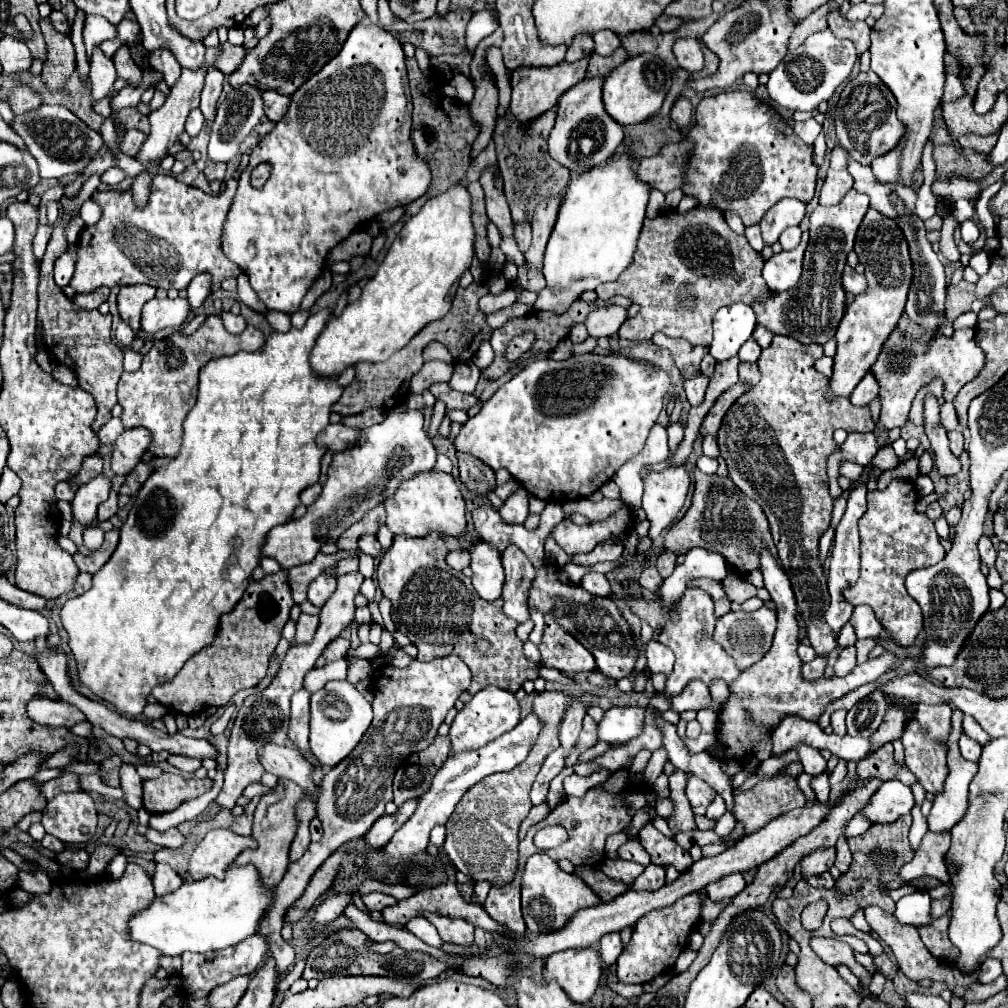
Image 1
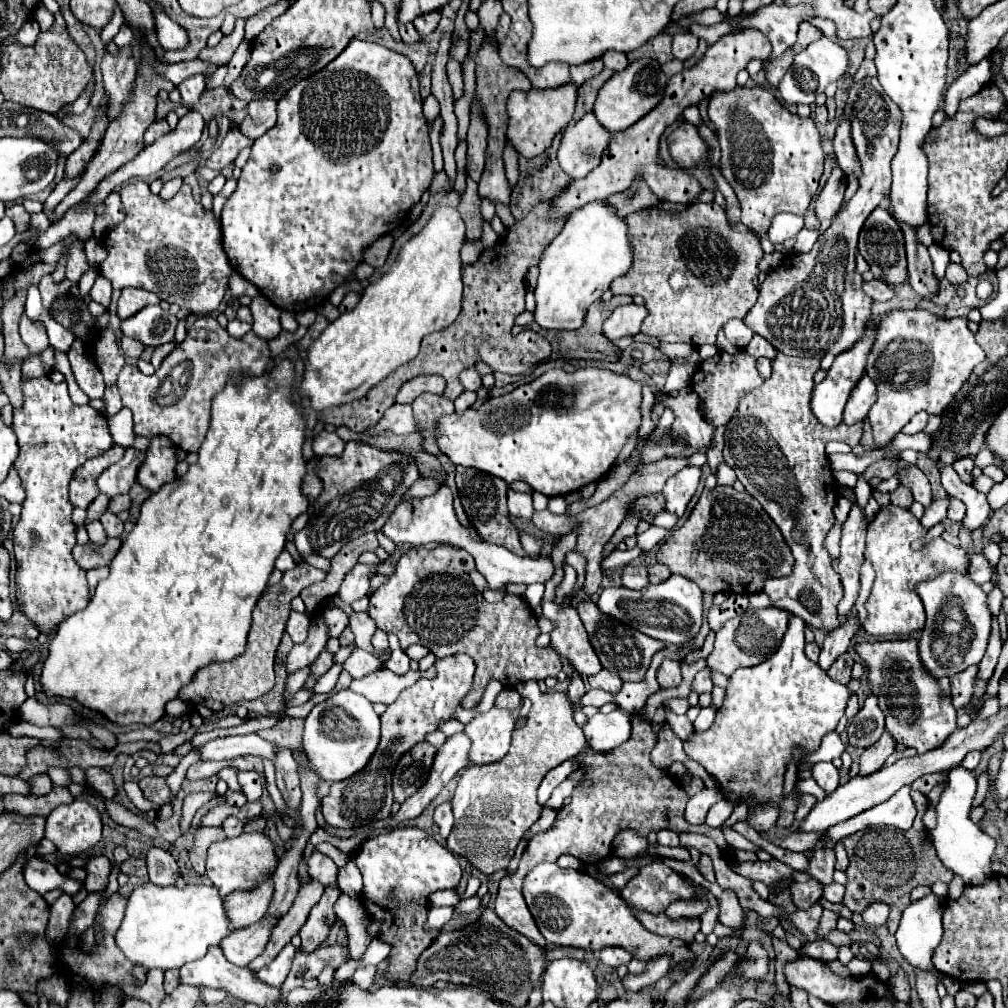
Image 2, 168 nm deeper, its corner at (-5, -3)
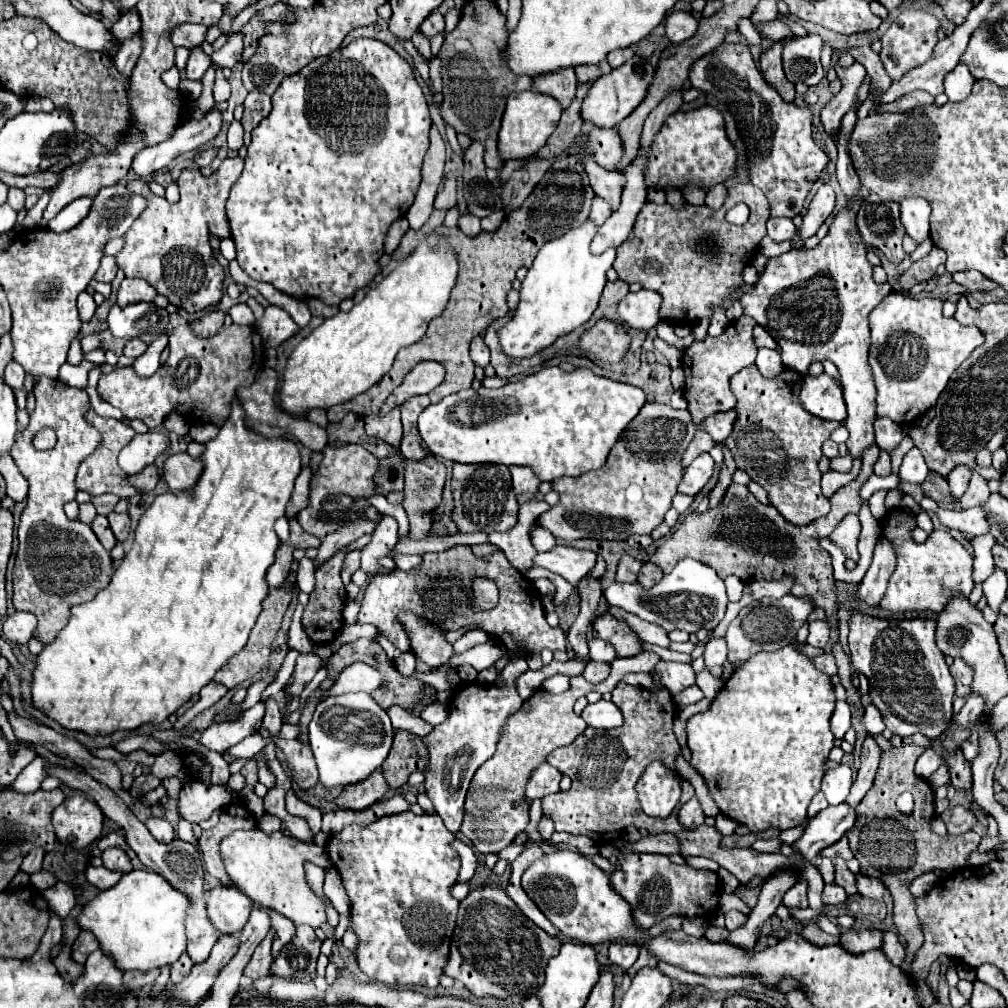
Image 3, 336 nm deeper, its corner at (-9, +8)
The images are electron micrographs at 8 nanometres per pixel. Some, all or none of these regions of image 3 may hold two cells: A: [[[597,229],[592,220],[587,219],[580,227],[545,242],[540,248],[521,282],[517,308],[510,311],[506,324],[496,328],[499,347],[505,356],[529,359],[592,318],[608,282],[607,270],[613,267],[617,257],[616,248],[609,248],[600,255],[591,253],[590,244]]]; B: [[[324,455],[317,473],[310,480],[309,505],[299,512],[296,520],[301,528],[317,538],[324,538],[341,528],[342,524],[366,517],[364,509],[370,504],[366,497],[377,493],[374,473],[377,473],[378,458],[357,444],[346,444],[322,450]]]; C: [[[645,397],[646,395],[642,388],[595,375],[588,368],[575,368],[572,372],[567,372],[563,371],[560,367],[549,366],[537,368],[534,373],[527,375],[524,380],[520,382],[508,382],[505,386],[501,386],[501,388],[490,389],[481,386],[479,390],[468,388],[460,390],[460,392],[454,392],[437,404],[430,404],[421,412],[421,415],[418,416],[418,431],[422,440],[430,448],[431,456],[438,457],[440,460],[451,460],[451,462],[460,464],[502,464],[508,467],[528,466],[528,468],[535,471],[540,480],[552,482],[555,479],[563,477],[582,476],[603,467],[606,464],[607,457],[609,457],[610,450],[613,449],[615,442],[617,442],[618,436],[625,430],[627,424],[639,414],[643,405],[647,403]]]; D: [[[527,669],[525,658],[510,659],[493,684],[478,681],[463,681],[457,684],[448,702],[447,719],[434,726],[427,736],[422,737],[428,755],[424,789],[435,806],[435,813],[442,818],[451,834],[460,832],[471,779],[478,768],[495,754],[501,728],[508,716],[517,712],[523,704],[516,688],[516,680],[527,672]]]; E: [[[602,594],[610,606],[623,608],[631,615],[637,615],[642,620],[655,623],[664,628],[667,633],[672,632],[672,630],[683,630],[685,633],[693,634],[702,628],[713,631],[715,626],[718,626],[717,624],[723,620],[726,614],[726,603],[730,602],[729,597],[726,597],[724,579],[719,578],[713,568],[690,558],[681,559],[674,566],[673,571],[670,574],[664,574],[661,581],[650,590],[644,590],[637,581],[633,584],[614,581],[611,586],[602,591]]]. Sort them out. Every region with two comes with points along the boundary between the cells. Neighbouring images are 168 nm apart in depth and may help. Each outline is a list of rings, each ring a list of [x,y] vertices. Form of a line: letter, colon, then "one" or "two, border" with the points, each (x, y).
A: one
B: one
C: one
D: one
E: one

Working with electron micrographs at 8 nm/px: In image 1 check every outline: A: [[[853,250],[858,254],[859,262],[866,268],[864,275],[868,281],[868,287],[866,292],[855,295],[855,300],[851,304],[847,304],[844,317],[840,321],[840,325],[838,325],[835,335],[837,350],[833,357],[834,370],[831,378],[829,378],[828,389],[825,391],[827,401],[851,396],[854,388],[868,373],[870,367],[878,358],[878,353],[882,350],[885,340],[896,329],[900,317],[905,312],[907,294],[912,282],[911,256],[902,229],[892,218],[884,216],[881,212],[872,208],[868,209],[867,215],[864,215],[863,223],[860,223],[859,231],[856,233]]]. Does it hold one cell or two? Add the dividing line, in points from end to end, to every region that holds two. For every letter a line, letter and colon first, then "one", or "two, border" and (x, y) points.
A: one

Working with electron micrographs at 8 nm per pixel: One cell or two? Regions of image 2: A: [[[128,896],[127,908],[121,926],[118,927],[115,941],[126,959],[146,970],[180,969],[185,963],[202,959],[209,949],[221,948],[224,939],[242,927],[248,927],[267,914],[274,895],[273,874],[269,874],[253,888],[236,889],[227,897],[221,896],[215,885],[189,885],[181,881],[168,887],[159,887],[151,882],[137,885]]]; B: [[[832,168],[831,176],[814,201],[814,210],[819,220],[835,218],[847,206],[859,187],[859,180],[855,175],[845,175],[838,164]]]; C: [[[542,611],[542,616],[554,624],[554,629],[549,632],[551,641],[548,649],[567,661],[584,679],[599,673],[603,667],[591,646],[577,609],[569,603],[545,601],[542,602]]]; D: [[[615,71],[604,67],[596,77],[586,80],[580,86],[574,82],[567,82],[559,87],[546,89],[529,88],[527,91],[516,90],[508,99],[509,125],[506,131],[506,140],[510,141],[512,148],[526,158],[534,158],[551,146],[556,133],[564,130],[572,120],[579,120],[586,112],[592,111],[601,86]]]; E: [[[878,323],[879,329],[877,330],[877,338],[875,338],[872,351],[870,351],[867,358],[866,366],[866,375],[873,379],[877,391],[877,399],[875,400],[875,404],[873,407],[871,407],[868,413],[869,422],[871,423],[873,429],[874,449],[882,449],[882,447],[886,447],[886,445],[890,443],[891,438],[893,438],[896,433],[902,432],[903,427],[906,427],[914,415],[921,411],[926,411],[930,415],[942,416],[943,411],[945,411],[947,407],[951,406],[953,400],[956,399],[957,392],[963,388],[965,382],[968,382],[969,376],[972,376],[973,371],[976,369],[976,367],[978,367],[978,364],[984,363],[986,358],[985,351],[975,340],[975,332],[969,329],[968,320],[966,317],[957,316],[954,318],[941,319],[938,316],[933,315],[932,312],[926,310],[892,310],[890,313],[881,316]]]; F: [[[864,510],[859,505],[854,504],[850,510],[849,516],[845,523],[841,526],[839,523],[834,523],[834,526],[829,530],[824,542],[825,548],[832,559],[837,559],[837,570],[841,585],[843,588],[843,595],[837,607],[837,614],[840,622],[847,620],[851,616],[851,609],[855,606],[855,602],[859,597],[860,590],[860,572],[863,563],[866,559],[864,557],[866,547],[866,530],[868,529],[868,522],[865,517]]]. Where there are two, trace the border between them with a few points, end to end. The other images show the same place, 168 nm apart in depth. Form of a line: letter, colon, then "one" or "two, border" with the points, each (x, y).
A: two, border (224, 897), (227, 916), (236, 929)
B: two, border (847, 176), (843, 199), (839, 207), (841, 209)
C: one
D: two, border (578, 86), (575, 103), (573, 119)
E: one
F: two, border (842, 526), (839, 543), (837, 559)

